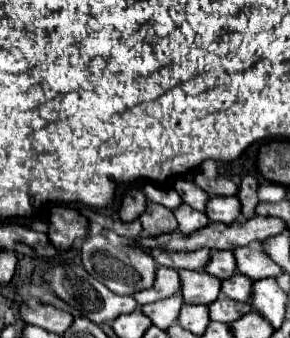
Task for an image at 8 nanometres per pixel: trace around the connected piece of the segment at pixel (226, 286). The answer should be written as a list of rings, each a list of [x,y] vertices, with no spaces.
[[[234,273],[232,277],[228,277],[228,279],[222,281],[220,291],[226,297],[234,299],[234,301],[244,301],[246,303],[246,295],[250,295],[250,283],[252,283],[252,279],[246,279],[244,275]]]

